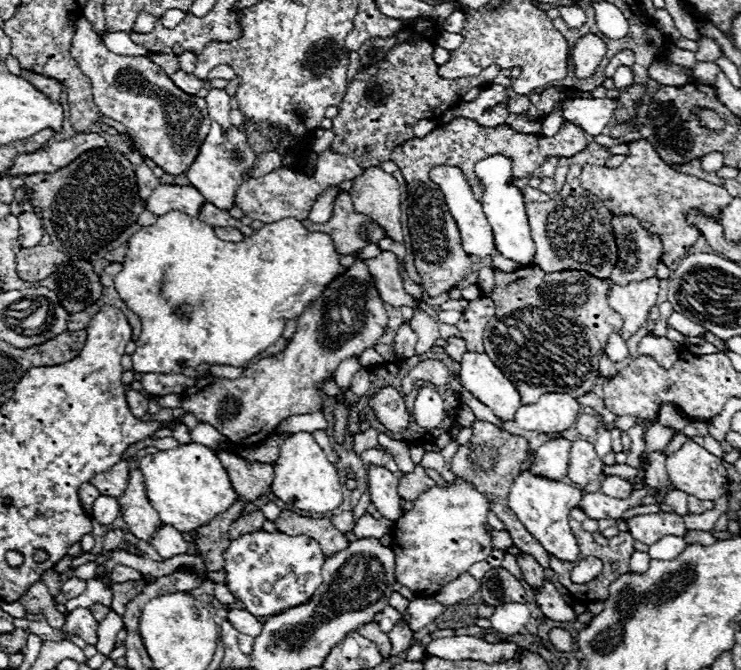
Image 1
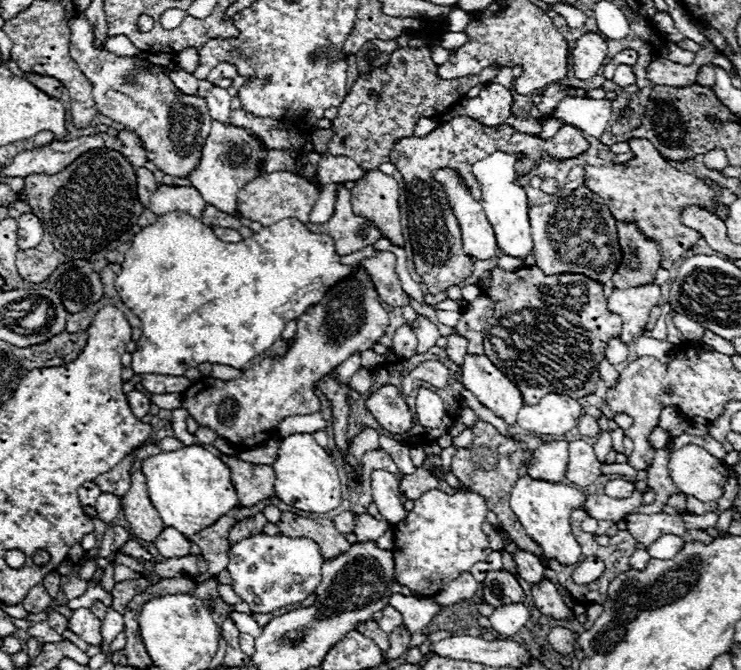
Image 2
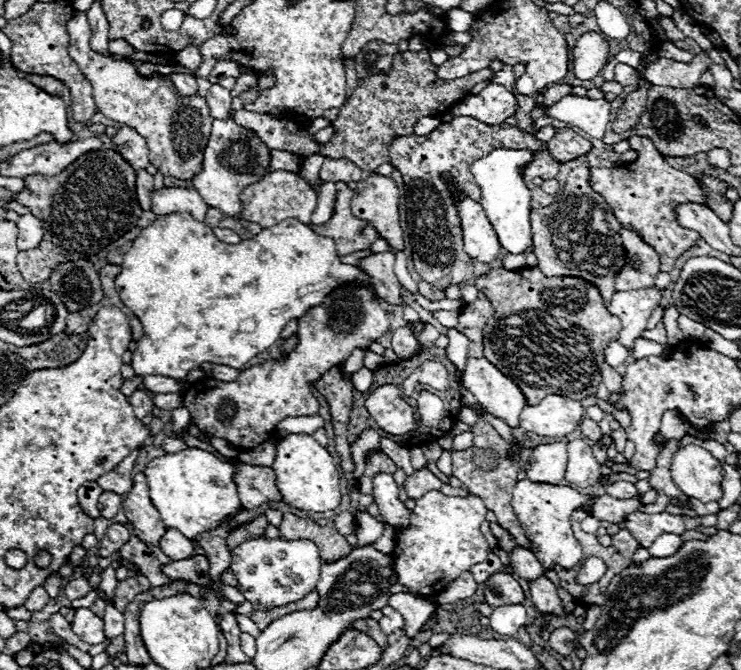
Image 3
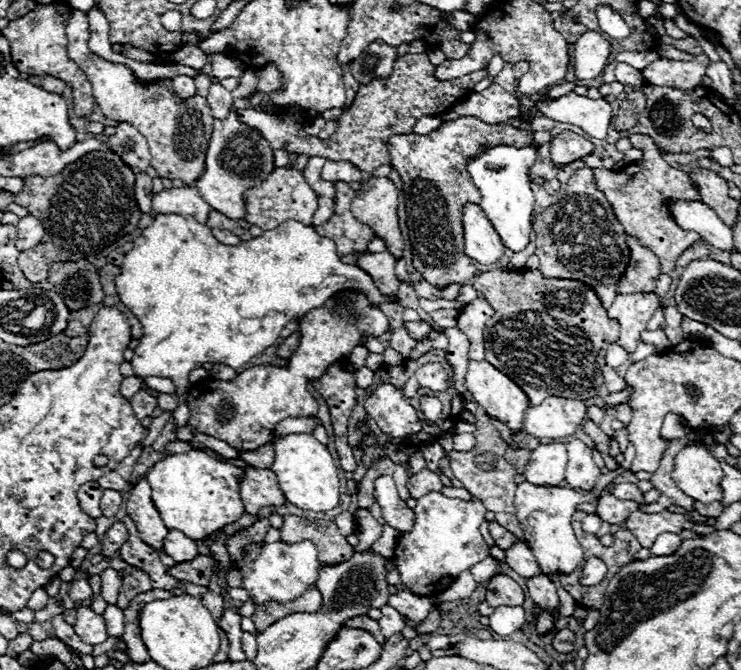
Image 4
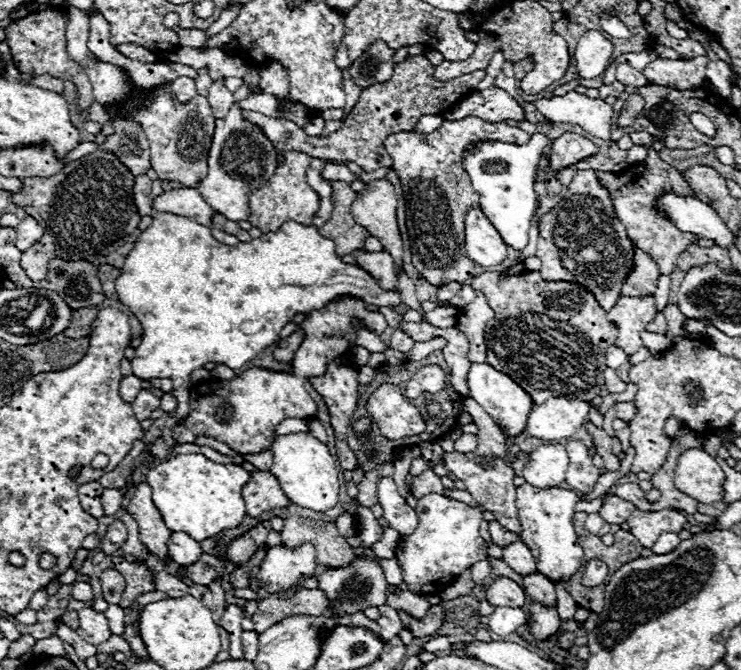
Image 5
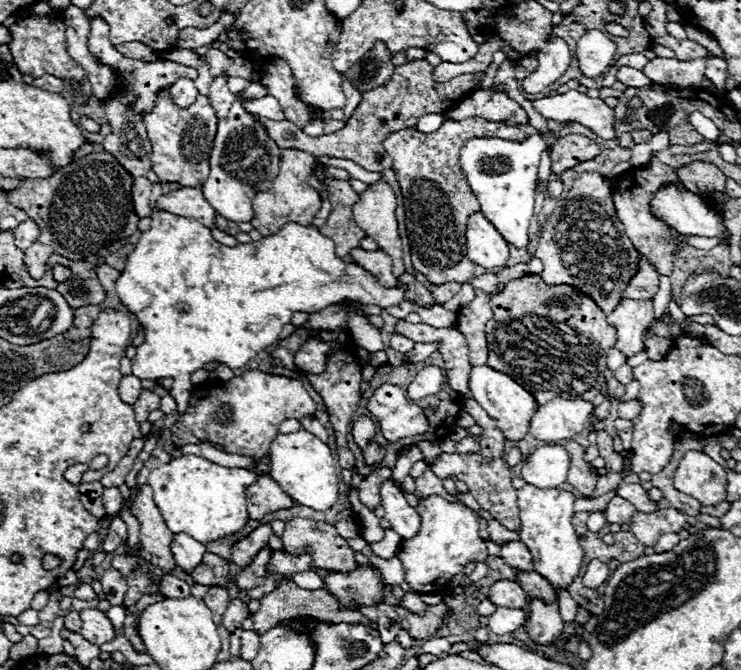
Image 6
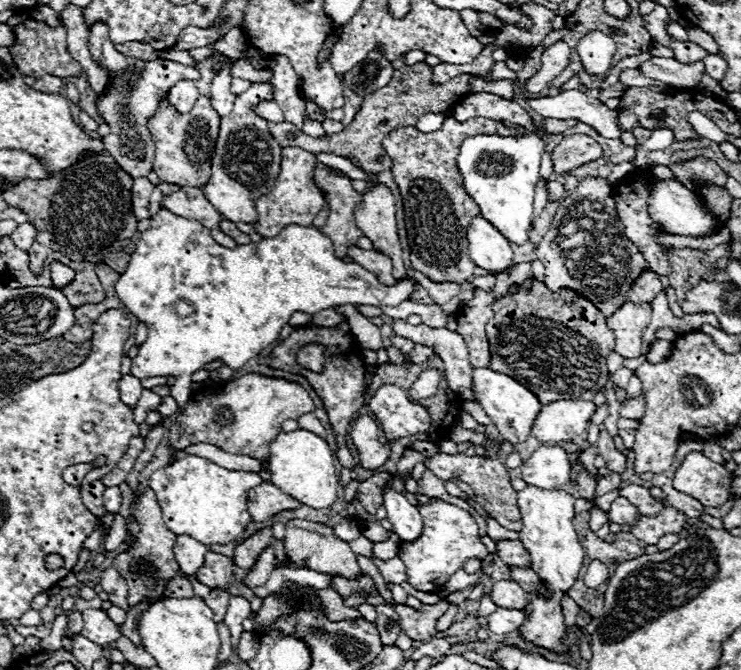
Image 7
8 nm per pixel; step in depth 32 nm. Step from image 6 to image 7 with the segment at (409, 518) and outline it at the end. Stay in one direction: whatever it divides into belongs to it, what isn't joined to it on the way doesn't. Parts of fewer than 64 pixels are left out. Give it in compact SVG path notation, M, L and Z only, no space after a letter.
M386 488L382 492L384 496L384 508L388 512L388 520L394 526L394 532L398 534L398 538L402 542L414 542L418 540L418 536L422 536L422 528L424 528L424 520L422 514L418 512L418 506L412 506L404 494L398 494L390 488Z

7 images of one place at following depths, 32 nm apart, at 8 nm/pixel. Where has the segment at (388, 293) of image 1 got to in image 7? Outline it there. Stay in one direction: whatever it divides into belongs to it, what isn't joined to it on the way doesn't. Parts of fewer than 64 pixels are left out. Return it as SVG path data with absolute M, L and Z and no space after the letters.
M358 246L354 248L348 248L348 256L362 264L366 270L374 272L374 276L378 276L378 280L382 280L384 286L390 286L394 284L394 276L392 276L392 260L380 252L374 252L374 250L362 250Z

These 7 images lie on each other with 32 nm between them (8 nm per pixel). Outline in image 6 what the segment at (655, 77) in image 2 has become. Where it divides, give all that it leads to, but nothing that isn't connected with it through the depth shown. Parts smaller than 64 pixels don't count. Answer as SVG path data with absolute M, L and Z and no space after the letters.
M656 57L642 68L642 72L650 80L654 80L662 86L670 86L670 88L678 88L678 90L690 90L690 88L700 86L700 82L704 78L704 68L706 68L704 58L679 61L676 58Z

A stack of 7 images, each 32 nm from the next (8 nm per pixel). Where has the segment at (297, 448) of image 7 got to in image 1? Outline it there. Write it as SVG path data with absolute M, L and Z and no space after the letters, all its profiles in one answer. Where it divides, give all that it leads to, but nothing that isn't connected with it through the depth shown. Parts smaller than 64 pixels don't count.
M298 432L288 436L280 446L278 460L272 466L274 466L272 492L282 502L308 512L330 512L342 504L342 486L338 480L336 466L328 460L328 456L316 444L312 434Z

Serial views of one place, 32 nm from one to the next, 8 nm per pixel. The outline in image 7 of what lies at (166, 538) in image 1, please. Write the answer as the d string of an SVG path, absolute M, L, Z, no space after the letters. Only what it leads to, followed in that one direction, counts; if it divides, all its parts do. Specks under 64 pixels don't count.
M178 536L174 546L174 556L186 576L196 576L198 568L202 568L204 556L208 548L204 544L198 544L198 540L190 536Z

